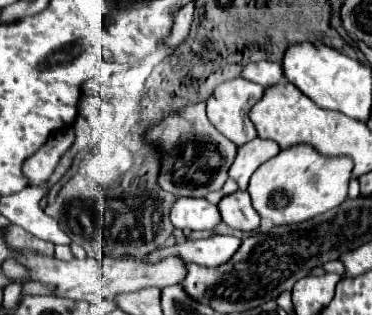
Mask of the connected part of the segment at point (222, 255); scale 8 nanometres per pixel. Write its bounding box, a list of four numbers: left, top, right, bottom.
[142,235,241,267]

